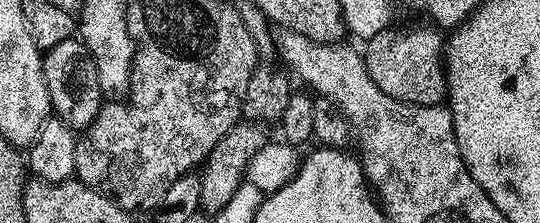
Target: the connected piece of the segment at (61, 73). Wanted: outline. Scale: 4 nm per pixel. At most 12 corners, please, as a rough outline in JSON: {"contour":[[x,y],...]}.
{"contour":[[77,37],[42,54],[52,114],[84,132],[103,106]]}

